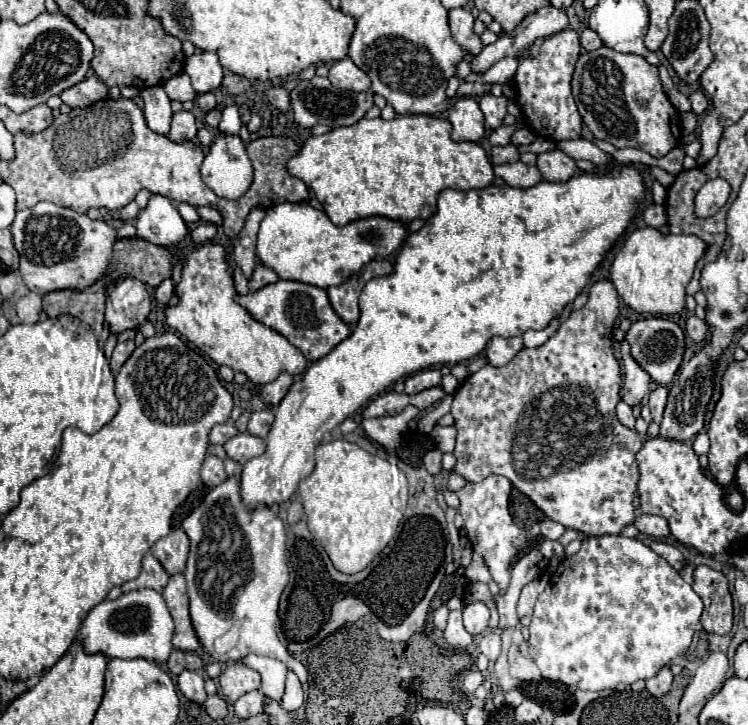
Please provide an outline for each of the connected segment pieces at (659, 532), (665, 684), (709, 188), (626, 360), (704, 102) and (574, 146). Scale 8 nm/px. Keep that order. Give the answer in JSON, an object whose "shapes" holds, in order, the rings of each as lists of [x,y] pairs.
{"shapes":[[[[637,515],[635,517],[635,523],[633,523],[643,535],[649,535],[649,537],[655,537],[655,539],[661,539],[661,537],[667,537],[669,535],[669,527],[667,527],[667,521],[663,517],[657,517],[657,515]]],[[[663,667],[655,677],[647,679],[647,691],[653,695],[653,697],[661,697],[669,691],[671,687],[671,681],[673,681],[673,673],[669,667]]],[[[711,179],[707,181],[697,197],[695,197],[695,213],[697,217],[711,217],[715,215],[729,199],[731,185],[725,179]]],[[[627,339],[621,341],[621,359],[623,359],[623,369],[625,369],[621,399],[633,407],[633,405],[639,405],[643,401],[643,397],[649,393],[651,375],[633,359]]],[[[697,89],[695,93],[691,93],[689,101],[691,101],[691,105],[693,105],[693,113],[697,113],[697,115],[705,113],[705,109],[707,109],[707,105],[709,105],[709,99],[705,97],[705,93],[703,93],[701,89]]],[[[567,139],[567,141],[557,141],[555,145],[575,161],[585,159],[595,165],[607,165],[611,161],[609,155],[605,155],[601,149],[597,149],[591,141],[585,139]]]]}

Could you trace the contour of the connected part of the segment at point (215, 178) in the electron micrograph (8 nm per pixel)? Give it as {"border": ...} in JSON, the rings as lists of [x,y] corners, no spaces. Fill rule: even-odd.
{"border":[[[217,133],[203,165],[201,177],[223,199],[239,199],[253,183],[253,167],[239,135]]]}

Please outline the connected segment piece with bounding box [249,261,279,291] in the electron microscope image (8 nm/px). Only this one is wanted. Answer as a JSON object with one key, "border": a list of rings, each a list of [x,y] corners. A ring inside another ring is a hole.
{"border":[[[259,261],[259,263],[255,265],[255,269],[253,269],[251,279],[249,279],[249,291],[257,291],[257,289],[261,289],[261,287],[265,287],[265,285],[269,285],[269,283],[275,283],[275,281],[279,281],[277,273],[275,273],[273,269],[265,267],[265,265]]]}

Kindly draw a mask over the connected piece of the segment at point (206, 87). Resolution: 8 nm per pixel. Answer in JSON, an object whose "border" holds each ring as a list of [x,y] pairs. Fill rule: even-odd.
{"border":[[[195,53],[187,59],[185,73],[191,77],[191,85],[197,93],[215,91],[223,81],[223,67],[217,53]]]}

